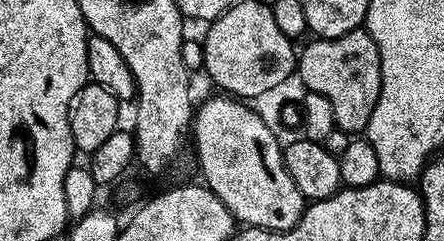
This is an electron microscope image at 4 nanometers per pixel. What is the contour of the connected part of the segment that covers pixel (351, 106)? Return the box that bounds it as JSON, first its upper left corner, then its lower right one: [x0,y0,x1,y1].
[297,30,382,134]

